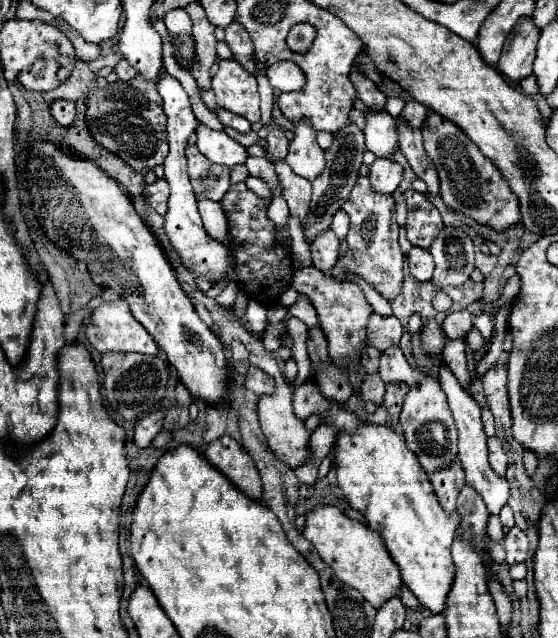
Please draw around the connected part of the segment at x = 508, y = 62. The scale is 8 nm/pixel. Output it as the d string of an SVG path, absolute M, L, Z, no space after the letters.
M531 17L517 21L503 45L501 59L497 63L501 75L515 83L531 75L531 61L535 61L535 41L539 41L539 33L541 31L535 29Z

